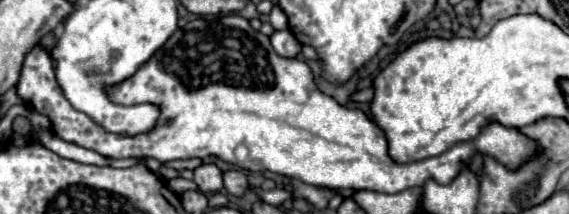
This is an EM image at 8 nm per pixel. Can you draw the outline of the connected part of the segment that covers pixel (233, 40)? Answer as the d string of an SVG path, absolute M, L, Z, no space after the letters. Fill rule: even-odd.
M218 16L214 20L198 18L188 22L184 28L178 28L166 46L162 46L132 78L126 82L108 88L108 94L114 102L130 106L130 104L142 104L150 102L160 106L160 120L156 128L148 134L140 134L134 138L128 136L116 136L106 130L102 130L98 124L94 124L86 114L74 110L70 102L62 96L60 86L56 84L54 70L52 70L52 58L46 50L40 46L32 48L32 52L24 60L24 68L18 80L18 96L32 104L40 114L46 114L52 120L52 132L60 136L62 140L74 142L78 146L96 150L102 156L108 158L154 158L158 162L170 162L170 160L186 160L186 158L206 158L206 156L218 156L228 164L236 164L246 170L262 172L270 170L288 178L296 178L304 184L312 186L324 186L334 190L374 190L374 192L388 192L396 194L412 186L422 186L426 180L436 180L438 184L452 182L464 166L472 162L476 154L492 156L496 162L506 166L508 170L518 170L524 162L534 158L542 148L536 140L528 138L514 126L504 126L500 122L490 122L484 128L480 128L480 134L474 140L454 144L446 152L408 162L398 164L388 154L388 140L386 134L378 128L374 120L370 120L362 110L358 108L346 108L340 106L334 98L324 96L312 78L312 72L306 62L282 58L274 52L268 36L262 32L250 28L248 20L242 16ZM246 146L248 154L246 160L236 158L236 148Z

